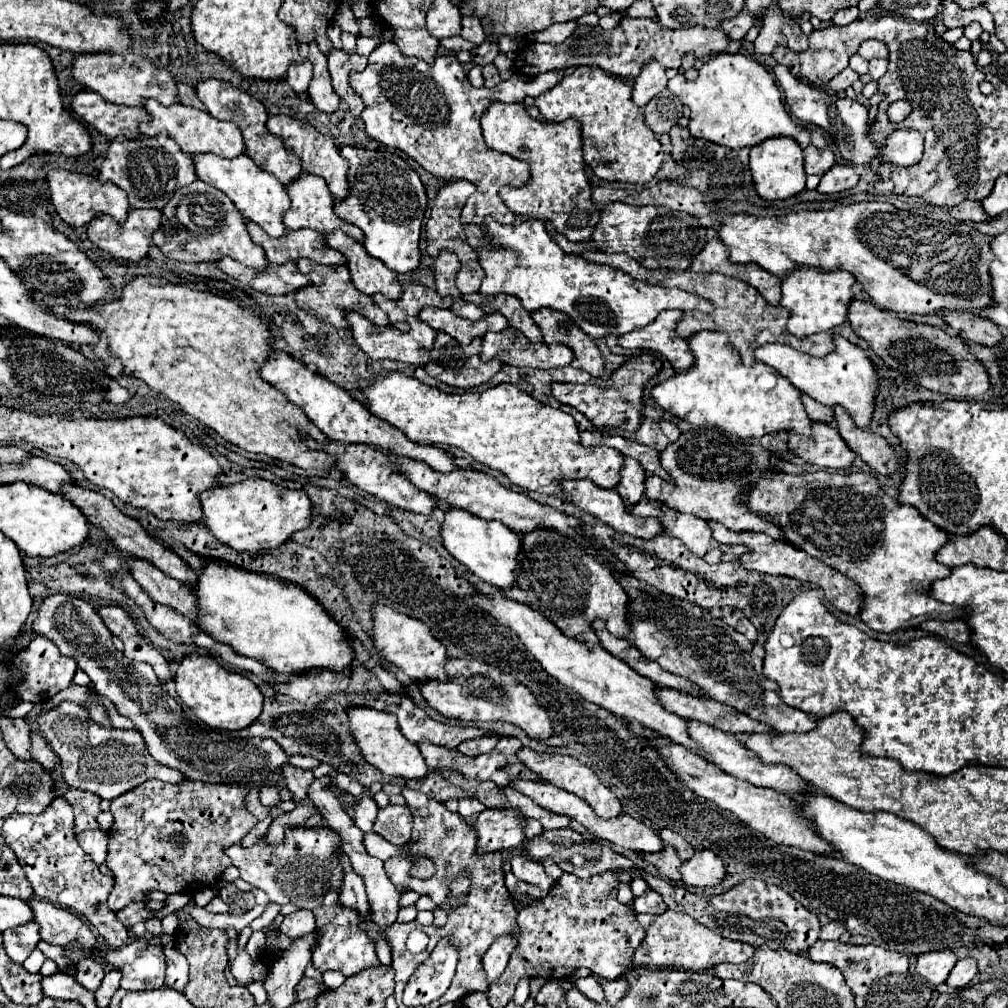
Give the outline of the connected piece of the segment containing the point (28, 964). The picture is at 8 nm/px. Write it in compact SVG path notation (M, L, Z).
M35 950L35 952L31 952L31 956L23 962L23 968L25 968L27 972L39 972L39 968L43 966L43 962L45 962L43 952L41 952L41 950Z

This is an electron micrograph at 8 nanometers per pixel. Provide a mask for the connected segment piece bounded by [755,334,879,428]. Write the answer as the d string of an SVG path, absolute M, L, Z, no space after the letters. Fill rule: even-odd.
M837 334L835 336L835 350L831 354L827 354L825 358L807 356L791 346L785 346L785 344L759 346L755 350L755 356L759 362L775 368L797 390L805 392L807 396L811 396L813 400L817 400L821 404L843 406L847 412L851 412L851 416L859 428L869 428L871 418L873 418L873 410L875 410L877 392L879 392L879 374L873 368L873 362L863 348L851 344L849 340L845 340L843 336Z

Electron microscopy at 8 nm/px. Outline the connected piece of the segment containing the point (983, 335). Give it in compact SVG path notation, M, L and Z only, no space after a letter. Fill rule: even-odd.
M943 312L943 320L965 340L983 346L997 346L1003 340L999 326L973 312Z

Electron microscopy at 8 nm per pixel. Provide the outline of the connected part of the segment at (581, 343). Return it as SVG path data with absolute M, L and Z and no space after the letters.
M541 308L533 312L533 320L541 328L545 344L553 344L553 342L565 344L575 352L575 358L579 360L579 366L585 372L589 372L595 378L603 376L605 360L595 340L587 336L577 324L573 324L567 314L551 308Z

